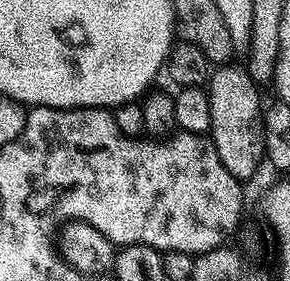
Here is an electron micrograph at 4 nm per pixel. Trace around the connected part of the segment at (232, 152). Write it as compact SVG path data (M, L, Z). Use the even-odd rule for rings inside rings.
M218 66L210 73L208 91L212 102L212 126L208 133L210 141L216 146L216 154L220 154L220 162L224 162L224 170L236 179L249 182L264 164L266 143L262 133L264 103L260 86L249 76L245 67Z

